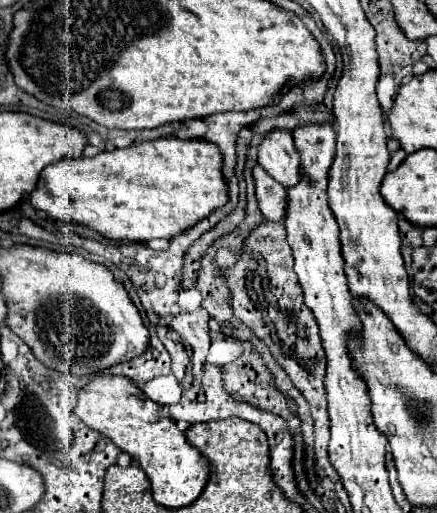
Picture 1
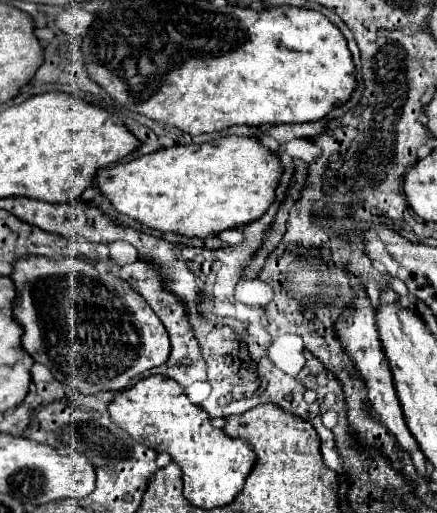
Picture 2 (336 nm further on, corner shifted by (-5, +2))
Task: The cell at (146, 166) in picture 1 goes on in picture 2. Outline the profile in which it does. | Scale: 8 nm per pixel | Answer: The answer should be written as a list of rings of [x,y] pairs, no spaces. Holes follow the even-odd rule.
[[[224,136],[206,144],[190,146],[180,144],[172,148],[162,148],[154,154],[146,154],[130,162],[112,164],[106,170],[98,172],[96,186],[102,190],[102,194],[112,202],[112,206],[118,212],[142,222],[148,228],[208,238],[228,228],[242,228],[258,220],[262,214],[266,214],[268,206],[276,198],[280,176],[282,176],[280,158],[266,146],[262,146],[258,138]]]

